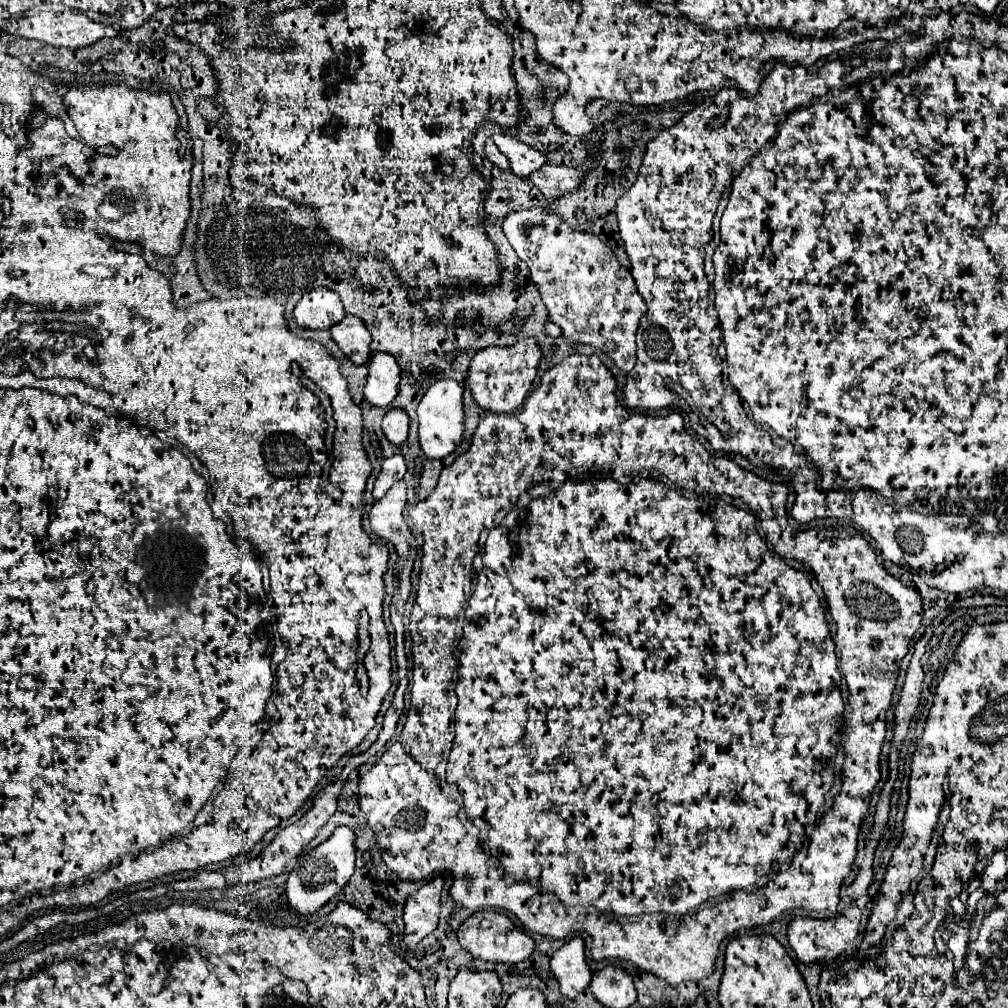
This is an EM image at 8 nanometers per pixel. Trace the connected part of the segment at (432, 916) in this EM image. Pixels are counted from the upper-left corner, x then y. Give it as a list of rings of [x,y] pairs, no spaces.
[[[436,876],[432,882],[424,884],[418,892],[406,898],[404,904],[404,948],[416,948],[416,944],[428,936],[438,926],[440,914],[440,892],[444,878]]]

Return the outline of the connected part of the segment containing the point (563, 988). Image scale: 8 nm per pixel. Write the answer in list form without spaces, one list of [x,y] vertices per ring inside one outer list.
[[[572,938],[550,960],[550,970],[560,984],[560,992],[574,1000],[582,990],[588,988],[592,972],[586,966],[582,938]]]

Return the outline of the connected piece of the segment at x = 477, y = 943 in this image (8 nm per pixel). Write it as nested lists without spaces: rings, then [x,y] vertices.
[[[494,910],[476,912],[474,916],[466,918],[458,928],[458,942],[474,958],[480,958],[480,960],[486,960],[486,962],[518,964],[534,952],[534,940],[528,934],[524,934],[522,930],[518,930],[508,916],[498,914]]]

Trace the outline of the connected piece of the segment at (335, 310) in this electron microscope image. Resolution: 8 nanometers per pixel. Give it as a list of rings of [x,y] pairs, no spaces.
[[[328,288],[306,292],[294,308],[294,320],[302,328],[328,330],[346,316],[340,296]]]

